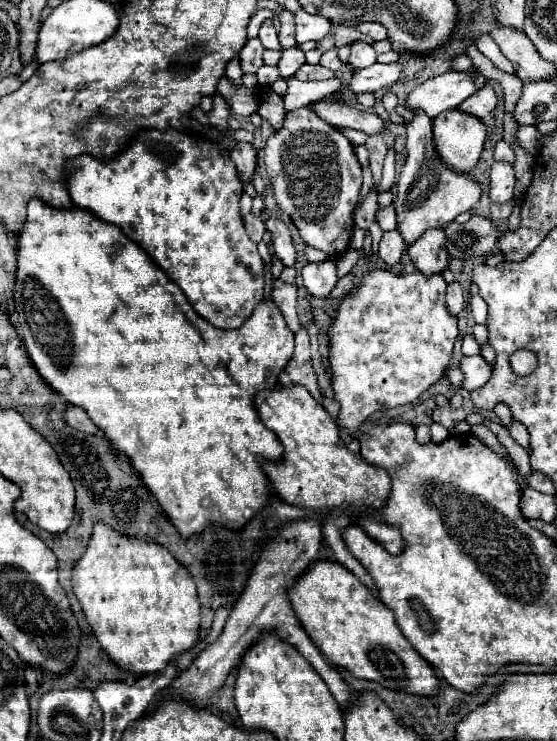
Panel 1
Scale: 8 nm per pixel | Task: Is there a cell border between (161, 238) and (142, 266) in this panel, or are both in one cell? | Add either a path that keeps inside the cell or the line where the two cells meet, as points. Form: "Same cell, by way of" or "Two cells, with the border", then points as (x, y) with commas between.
Two cells, with the border (120, 229), (131, 241), (137, 243), (143, 251), (146, 251), (147, 255), (150, 255), (151, 259), (167, 274), (167, 277), (178, 285)

